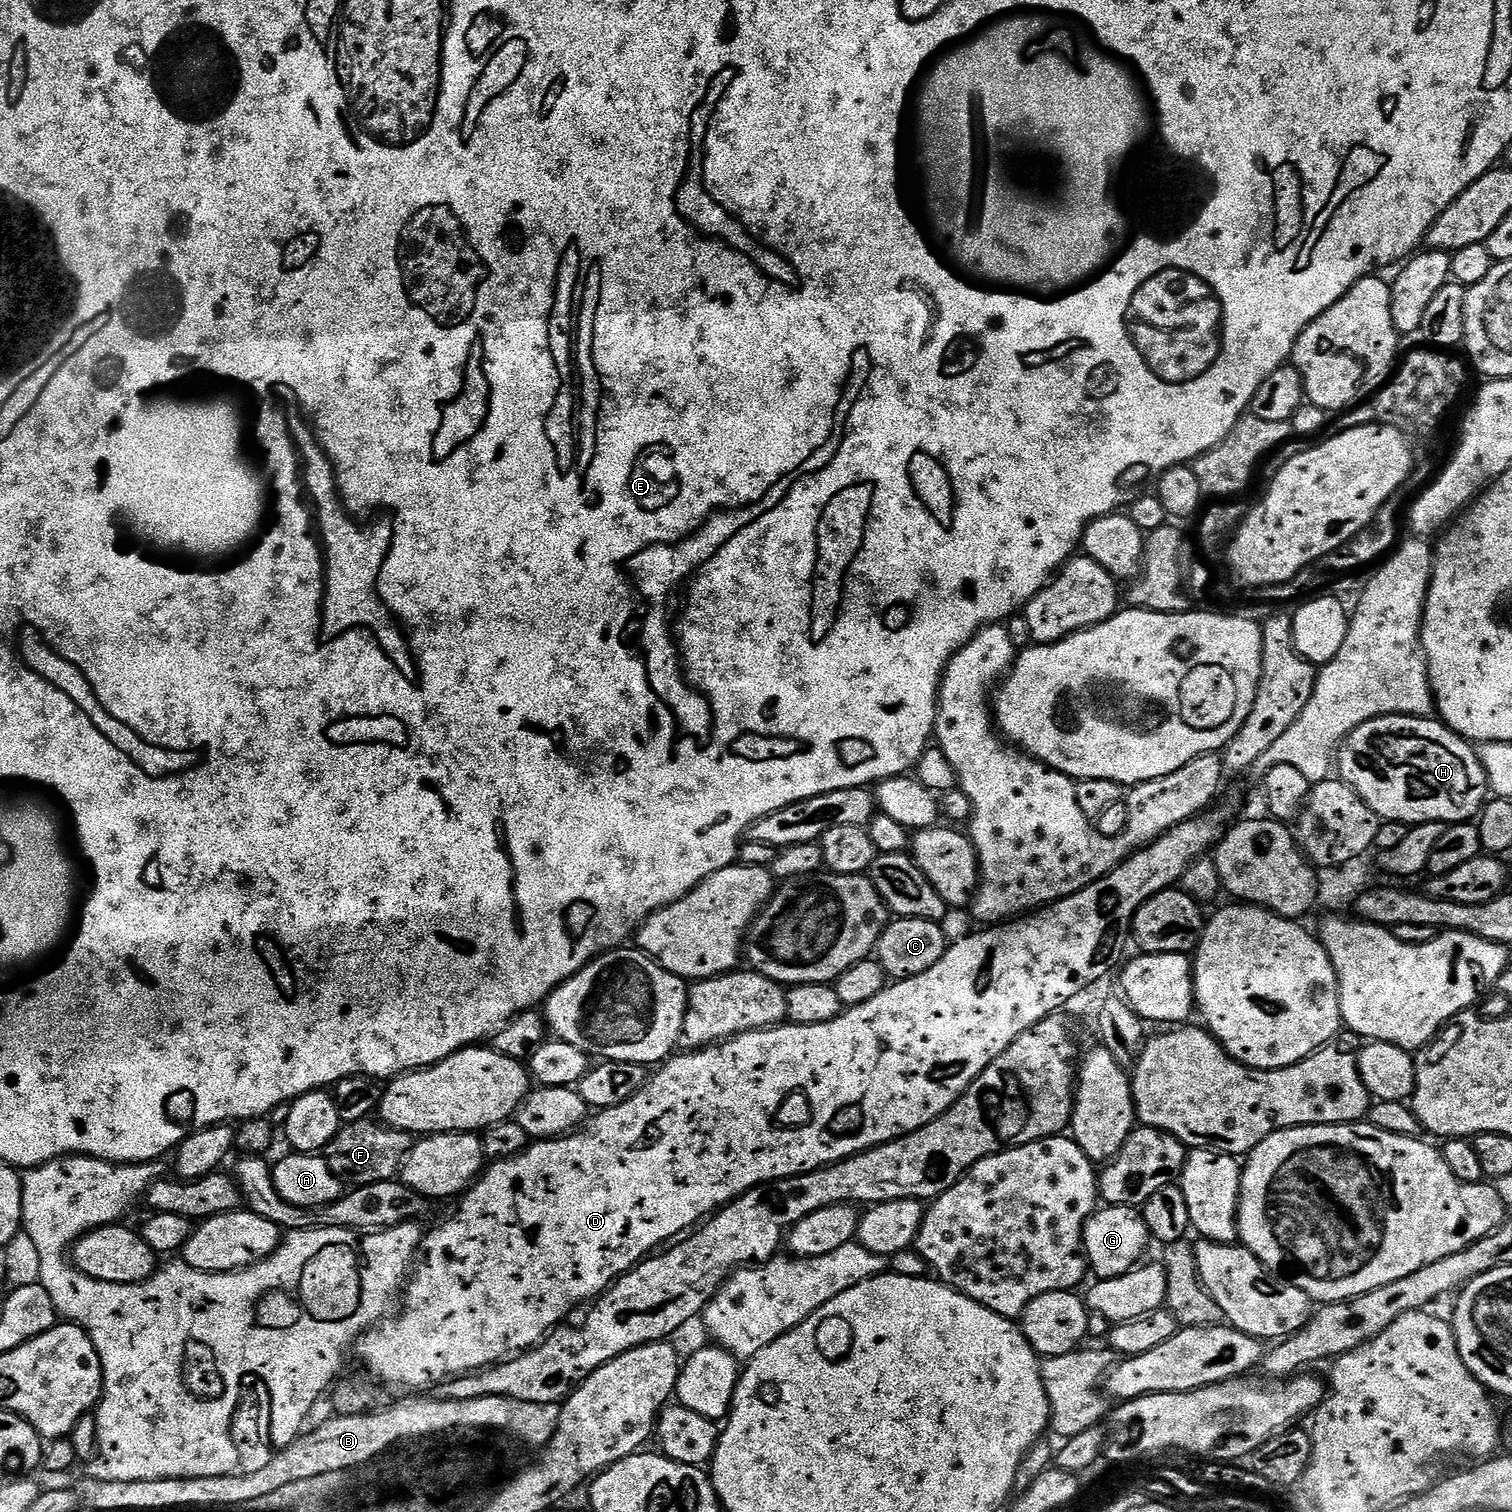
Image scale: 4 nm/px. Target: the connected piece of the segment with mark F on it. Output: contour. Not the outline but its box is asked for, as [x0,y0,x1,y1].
[322,1118,413,1186]

